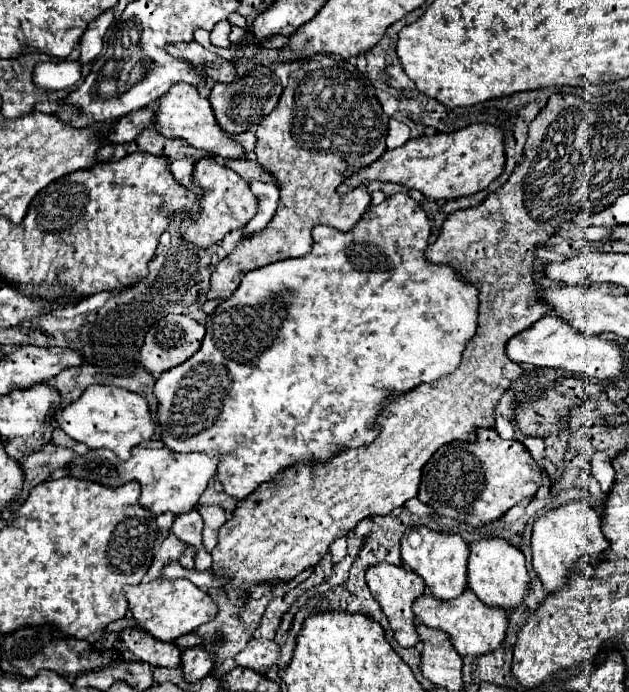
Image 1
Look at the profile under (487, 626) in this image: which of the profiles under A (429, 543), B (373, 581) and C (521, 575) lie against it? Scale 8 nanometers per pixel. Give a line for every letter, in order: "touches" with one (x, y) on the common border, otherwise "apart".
A: touches (445, 599)
B: touches (412, 606)
C: touches (485, 603)

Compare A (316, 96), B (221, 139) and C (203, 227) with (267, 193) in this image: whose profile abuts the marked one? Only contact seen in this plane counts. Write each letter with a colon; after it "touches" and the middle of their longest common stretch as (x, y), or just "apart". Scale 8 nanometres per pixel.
A: touches (270, 218)
B: apart
C: touches (256, 201)

